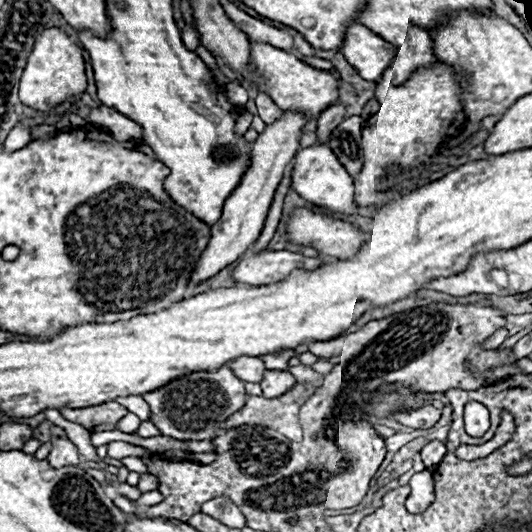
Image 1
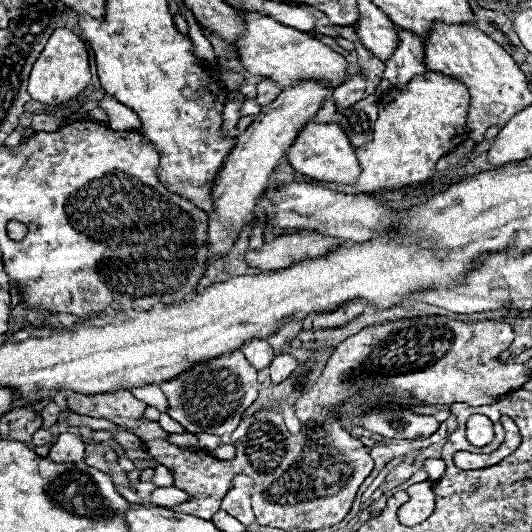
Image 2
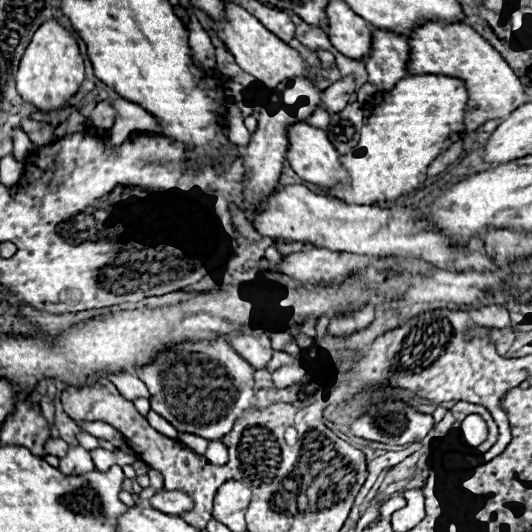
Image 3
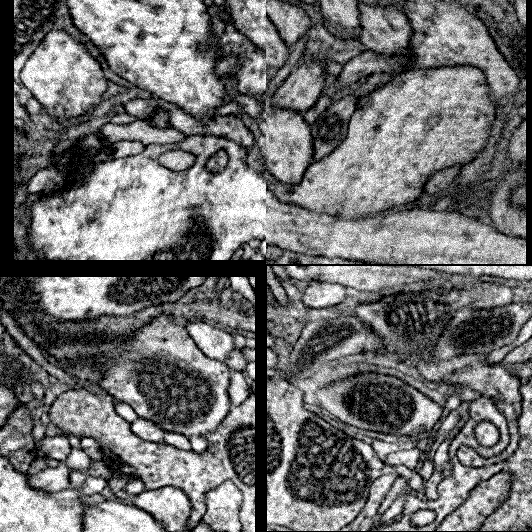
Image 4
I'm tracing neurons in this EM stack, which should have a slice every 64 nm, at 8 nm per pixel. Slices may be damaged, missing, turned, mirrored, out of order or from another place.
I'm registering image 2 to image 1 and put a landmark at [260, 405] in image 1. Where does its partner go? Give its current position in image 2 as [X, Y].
[270, 395]

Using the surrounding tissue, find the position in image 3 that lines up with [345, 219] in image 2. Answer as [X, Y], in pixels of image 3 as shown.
[349, 232]

